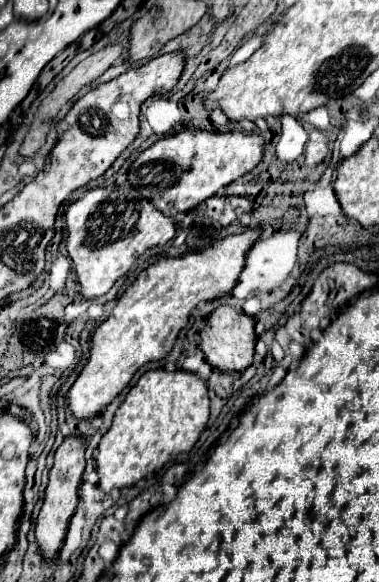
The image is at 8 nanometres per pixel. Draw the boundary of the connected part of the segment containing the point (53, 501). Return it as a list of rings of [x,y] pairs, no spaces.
[[[78,435],[64,437],[60,447],[56,449],[54,465],[50,469],[50,483],[46,487],[42,509],[40,509],[38,517],[36,517],[36,541],[40,543],[42,555],[46,559],[52,559],[58,553],[58,549],[60,549],[64,537],[66,537],[70,519],[72,519],[72,515],[76,511],[78,487],[80,487],[80,481],[82,481],[82,471],[86,469],[84,451],[86,451],[86,441],[82,437],[78,437]]]

